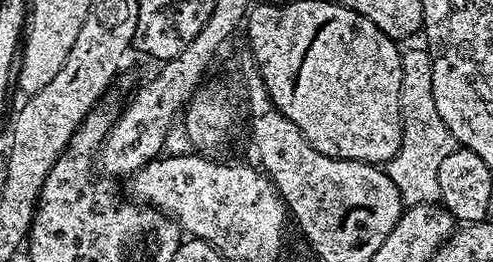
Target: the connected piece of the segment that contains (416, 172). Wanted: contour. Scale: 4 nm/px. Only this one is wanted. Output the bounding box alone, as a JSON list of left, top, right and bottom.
[385,49,458,206]

